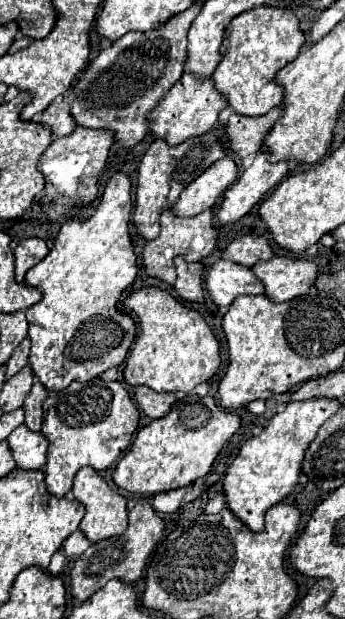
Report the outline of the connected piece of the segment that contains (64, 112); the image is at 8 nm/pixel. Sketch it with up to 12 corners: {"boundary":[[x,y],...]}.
{"boundary":[[56,98],[40,118],[56,136],[76,128],[70,104]]}

